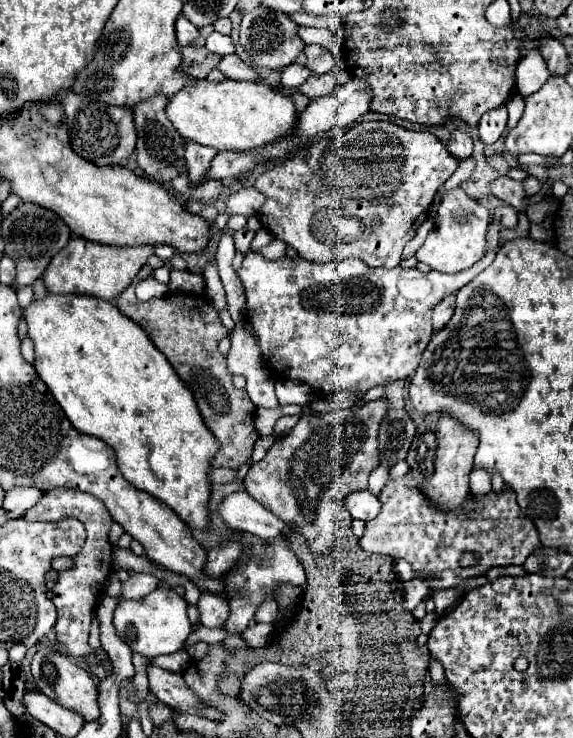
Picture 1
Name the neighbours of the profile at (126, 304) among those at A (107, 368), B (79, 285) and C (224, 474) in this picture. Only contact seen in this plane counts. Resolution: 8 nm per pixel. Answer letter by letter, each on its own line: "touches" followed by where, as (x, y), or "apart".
A: touches (176, 375)
B: touches (130, 282)
C: touches (224, 467)

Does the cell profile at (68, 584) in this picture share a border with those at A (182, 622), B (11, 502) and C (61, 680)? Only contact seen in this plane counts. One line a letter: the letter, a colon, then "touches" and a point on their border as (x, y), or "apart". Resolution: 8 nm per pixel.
A: touches (106, 580)
B: touches (33, 505)
C: touches (71, 656)

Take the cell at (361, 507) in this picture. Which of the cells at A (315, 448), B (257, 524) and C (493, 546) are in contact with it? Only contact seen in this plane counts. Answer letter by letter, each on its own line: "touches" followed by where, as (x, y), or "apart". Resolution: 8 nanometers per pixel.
A: touches (351, 493)
B: apart
C: touches (379, 511)

